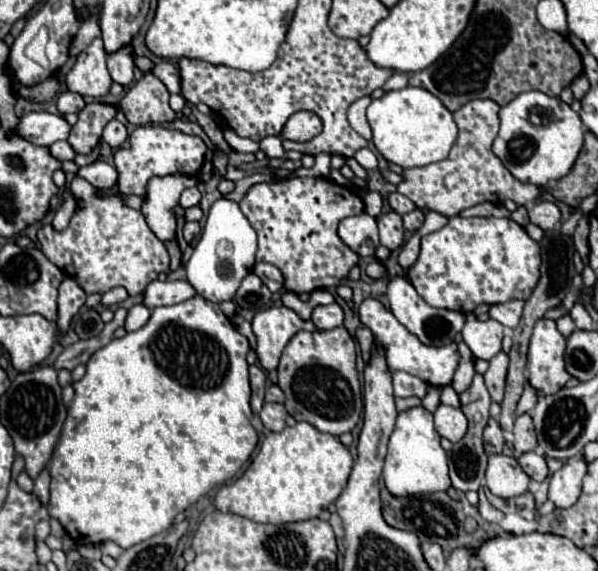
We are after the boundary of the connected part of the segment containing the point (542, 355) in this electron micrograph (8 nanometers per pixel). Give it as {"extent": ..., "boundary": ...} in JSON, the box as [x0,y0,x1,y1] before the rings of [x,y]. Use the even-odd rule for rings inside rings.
{"extent":[527,320,571,396],"boundary":[[[539,320],[535,324],[527,354],[527,380],[539,396],[557,394],[571,380],[563,358],[565,342],[565,336],[557,330],[553,320]]]}

